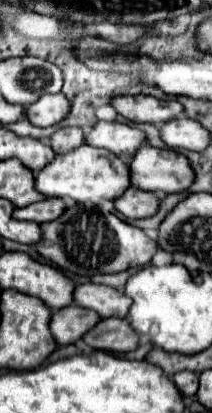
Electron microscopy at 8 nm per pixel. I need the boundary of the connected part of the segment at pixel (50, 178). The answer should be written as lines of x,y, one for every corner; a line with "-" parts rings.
81,144
79,148
57,154
53,162
49,162
43,170
35,174
35,188
43,196
57,196
57,198
71,198
75,202
99,204
101,200
115,200
131,186
129,182
129,166
121,162
109,150
95,148
89,144

